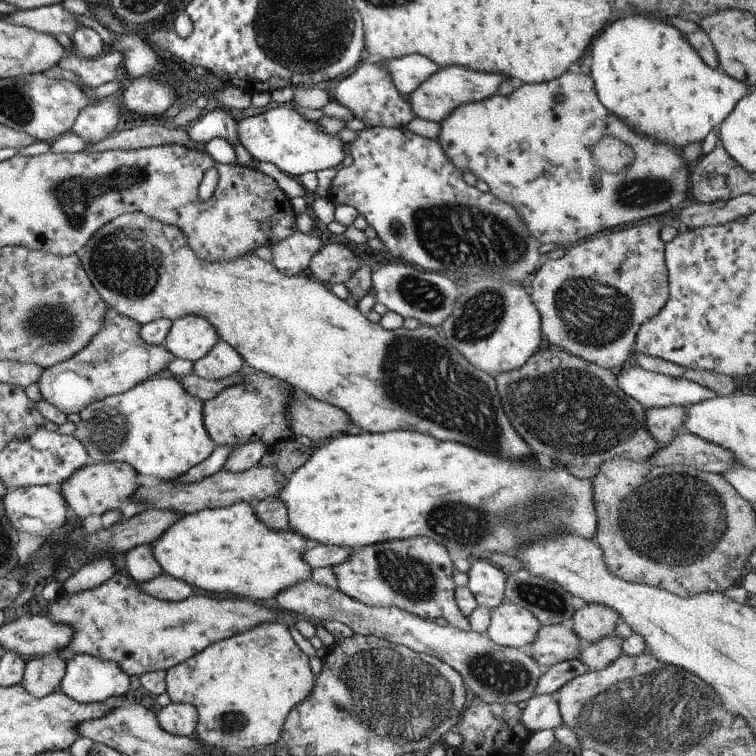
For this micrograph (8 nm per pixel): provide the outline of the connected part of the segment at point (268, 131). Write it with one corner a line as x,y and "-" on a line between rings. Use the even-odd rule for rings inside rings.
289,103
266,110
264,114
238,122
240,142
258,161
272,162
286,175
297,178
306,172
325,168
339,168
344,155
344,143
338,134
326,133
325,122
310,121
299,114

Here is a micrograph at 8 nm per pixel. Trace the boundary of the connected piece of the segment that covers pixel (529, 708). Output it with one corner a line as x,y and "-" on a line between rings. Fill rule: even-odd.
534,694
523,709
521,719
532,734
544,729
553,730
563,724
555,694

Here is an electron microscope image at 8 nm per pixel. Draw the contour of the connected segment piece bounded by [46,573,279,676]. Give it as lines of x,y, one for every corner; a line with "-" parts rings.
122,573
112,575
104,584
87,591
73,595
64,595
62,592
48,604
46,617
59,623
66,623
73,628
73,639
67,648
58,654
64,660
75,654
94,655
96,658
117,662
128,676
133,674
142,676
144,673
158,669
168,670
215,642
250,630
262,623
279,620
272,607
242,597
222,598
202,593
199,596
190,595
181,601
161,601
144,594
135,586
132,578
127,578

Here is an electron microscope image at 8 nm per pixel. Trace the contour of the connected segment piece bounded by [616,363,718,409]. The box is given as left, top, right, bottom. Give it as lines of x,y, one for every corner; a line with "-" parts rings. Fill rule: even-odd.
630,363
620,368
617,372
618,384
629,396
637,400
646,409
658,409
660,407
695,405
706,399
718,396
710,388
701,386
696,382
689,381
684,377
674,377
662,373
644,370
635,363

